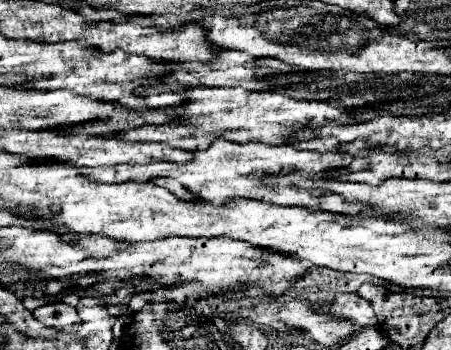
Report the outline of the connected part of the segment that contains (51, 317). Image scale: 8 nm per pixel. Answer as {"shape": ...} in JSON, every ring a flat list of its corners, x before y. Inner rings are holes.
{"shape":[[61,303,59,307,49,305,49,307,39,307,35,309,35,319,39,319,47,327,55,327,59,331,75,331,79,327,79,317,75,307]]}

